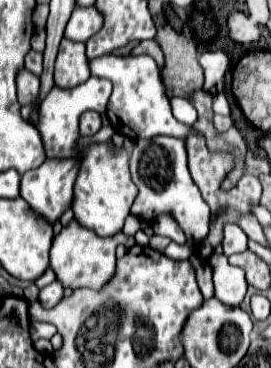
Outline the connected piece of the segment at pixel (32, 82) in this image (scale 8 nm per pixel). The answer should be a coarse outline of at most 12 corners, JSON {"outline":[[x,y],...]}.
{"outline":[[22,68],[16,76],[18,102],[30,104],[36,100],[40,80]]}

